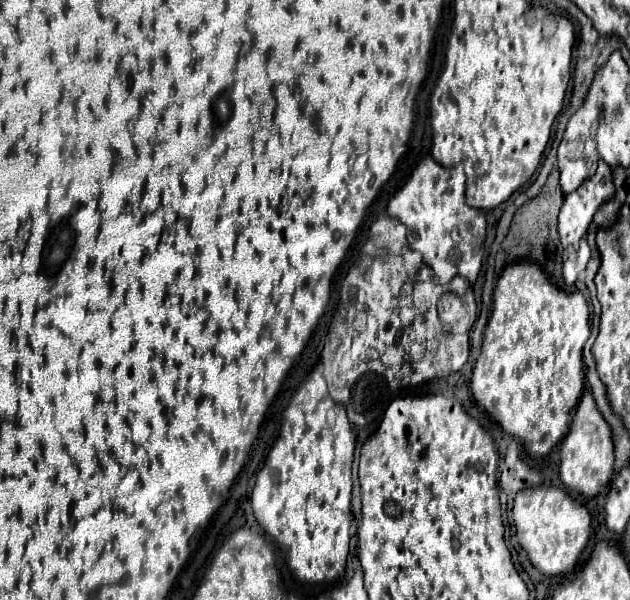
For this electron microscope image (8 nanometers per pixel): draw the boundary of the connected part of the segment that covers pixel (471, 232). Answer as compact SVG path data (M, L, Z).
M428 156L416 166L396 198L388 202L388 214L408 228L410 248L418 250L428 264L434 262L438 256L446 256L450 262L458 264L460 276L474 284L482 270L486 216L484 212L466 206L464 182L466 176L462 164L444 168Z

